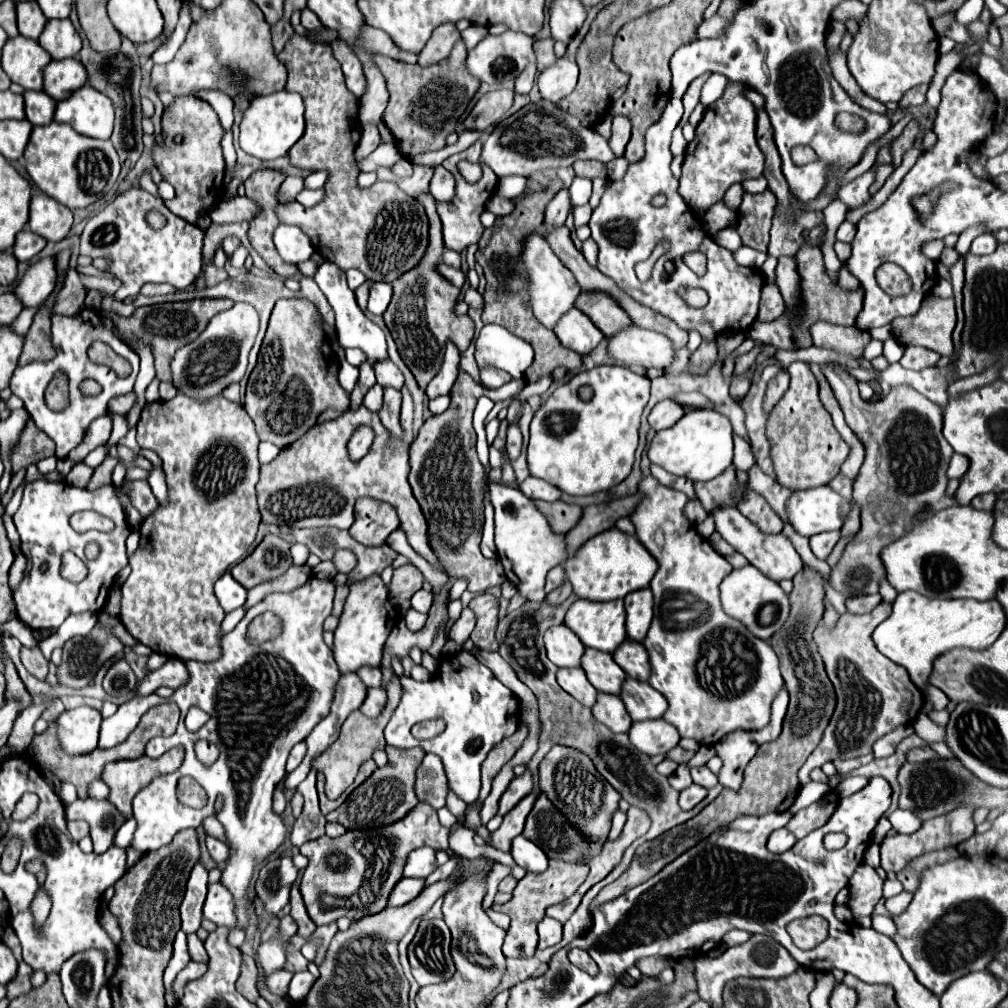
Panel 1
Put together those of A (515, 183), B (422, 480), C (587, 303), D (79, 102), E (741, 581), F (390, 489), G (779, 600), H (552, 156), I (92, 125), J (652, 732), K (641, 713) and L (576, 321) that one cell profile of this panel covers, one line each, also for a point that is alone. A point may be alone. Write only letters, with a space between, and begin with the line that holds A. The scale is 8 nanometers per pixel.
A
B
C
D I
E G
F
H
J
K
L

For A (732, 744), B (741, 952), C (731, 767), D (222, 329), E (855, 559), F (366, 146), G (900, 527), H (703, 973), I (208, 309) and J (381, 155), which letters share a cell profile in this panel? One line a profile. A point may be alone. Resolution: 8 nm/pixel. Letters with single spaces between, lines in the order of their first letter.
A C
B H
D
E G
F
I
J

